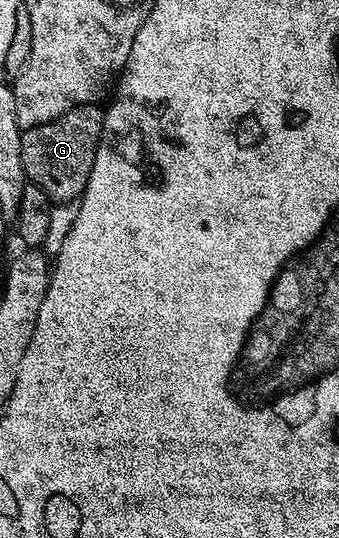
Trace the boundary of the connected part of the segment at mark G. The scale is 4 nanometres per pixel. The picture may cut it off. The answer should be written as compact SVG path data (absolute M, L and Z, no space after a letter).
M94 103L78 105L74 109L62 113L62 117L58 117L54 121L46 121L37 127L27 128L21 134L22 169L25 180L38 185L38 189L42 189L42 193L46 193L46 197L51 199L53 204L79 200L80 196L83 195L86 185L90 181L90 169L94 169L94 161L104 128L104 112L103 106Z

